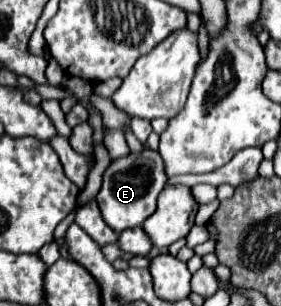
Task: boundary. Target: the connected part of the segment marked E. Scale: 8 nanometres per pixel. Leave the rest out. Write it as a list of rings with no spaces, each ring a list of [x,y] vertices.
[[[145,147],[141,153],[129,153],[125,157],[113,159],[103,173],[103,185],[101,191],[97,193],[97,203],[105,223],[117,233],[143,225],[143,221],[155,211],[157,197],[165,185],[167,185],[165,165],[155,149]]]

